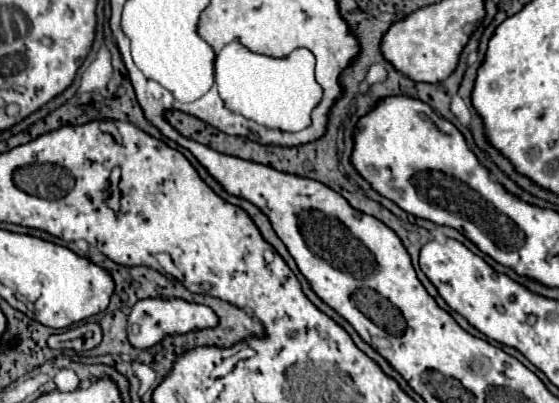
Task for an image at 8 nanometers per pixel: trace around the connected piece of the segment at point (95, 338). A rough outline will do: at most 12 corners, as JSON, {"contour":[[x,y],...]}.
{"contour":[[95,322],[51,336],[49,348],[75,352],[93,350],[101,343]]}

